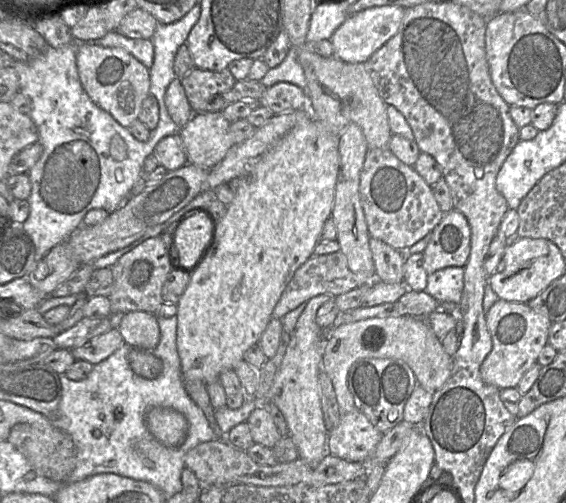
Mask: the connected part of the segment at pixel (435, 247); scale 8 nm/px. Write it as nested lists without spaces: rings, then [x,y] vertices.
[[[452,209],[443,213],[422,252],[427,274],[449,266],[464,267],[470,254],[470,239],[469,223],[460,211]]]

